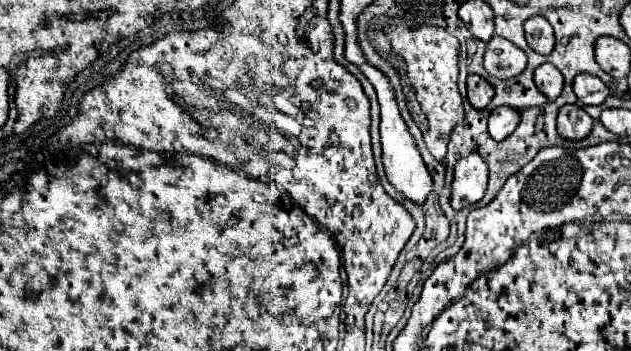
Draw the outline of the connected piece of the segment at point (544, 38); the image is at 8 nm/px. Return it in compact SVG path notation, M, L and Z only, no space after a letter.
M532 16L524 22L524 32L530 48L548 56L554 50L554 30L544 16Z

